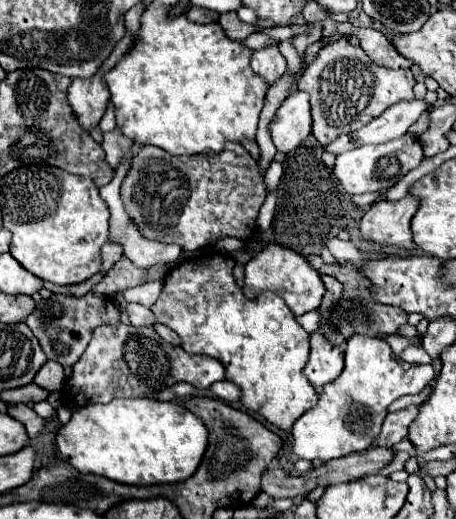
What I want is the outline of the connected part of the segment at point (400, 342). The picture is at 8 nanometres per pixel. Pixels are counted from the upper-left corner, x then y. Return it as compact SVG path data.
M390 335L390 337L384 337L386 343L392 347L392 351L398 355L400 359L400 353L410 347L410 345L420 345L420 337L400 337L400 335Z

